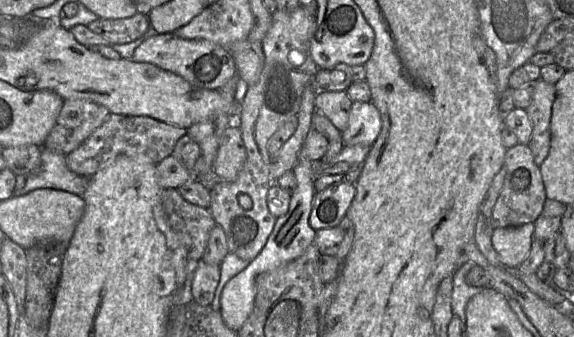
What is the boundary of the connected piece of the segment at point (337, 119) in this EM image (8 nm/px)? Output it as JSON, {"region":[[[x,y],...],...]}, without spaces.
{"region":[[[318,91],[315,97],[316,111],[326,116],[340,132],[348,127],[352,103],[346,91]]]}

